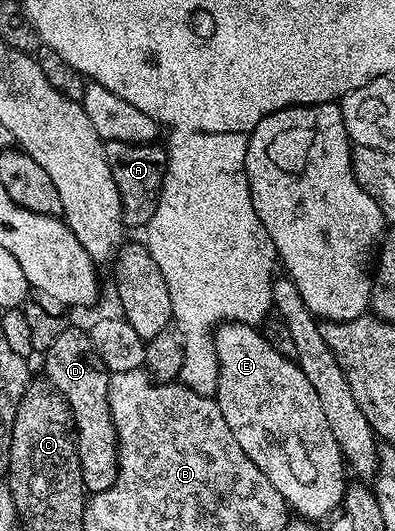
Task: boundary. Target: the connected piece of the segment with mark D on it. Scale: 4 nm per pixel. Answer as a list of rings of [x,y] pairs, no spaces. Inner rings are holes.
[[[76,325],[66,327],[63,333],[59,333],[59,337],[55,337],[55,342],[43,352],[43,359],[45,359],[44,378],[49,380],[51,386],[65,398],[67,405],[73,410],[73,430],[79,453],[79,469],[83,473],[83,485],[86,492],[95,495],[103,493],[111,489],[111,485],[115,485],[117,480],[117,430],[109,412],[109,398],[107,397],[110,372],[106,371],[99,361],[89,340],[88,330],[81,328],[80,331]]]

